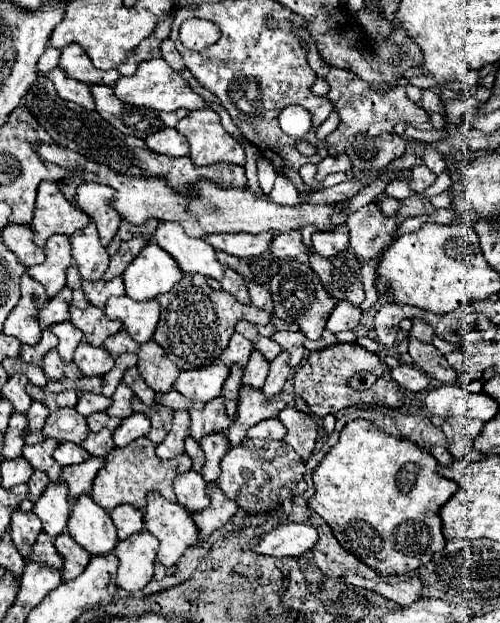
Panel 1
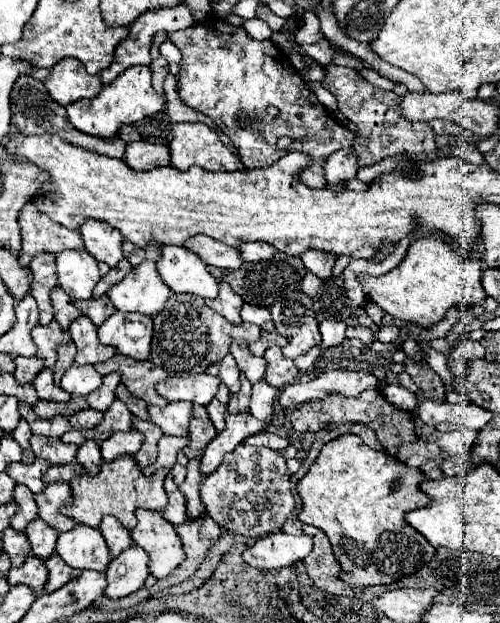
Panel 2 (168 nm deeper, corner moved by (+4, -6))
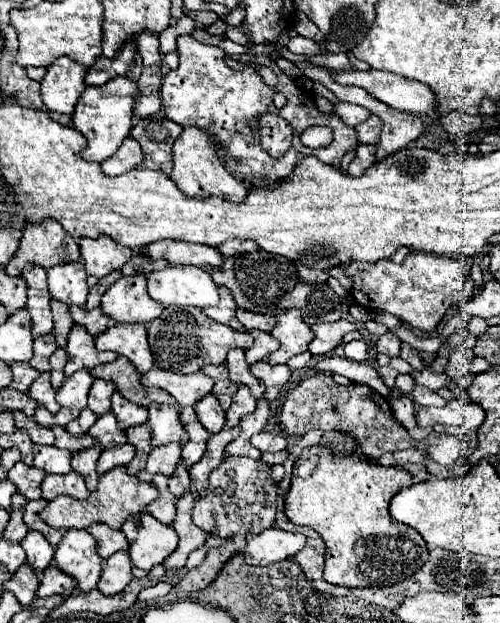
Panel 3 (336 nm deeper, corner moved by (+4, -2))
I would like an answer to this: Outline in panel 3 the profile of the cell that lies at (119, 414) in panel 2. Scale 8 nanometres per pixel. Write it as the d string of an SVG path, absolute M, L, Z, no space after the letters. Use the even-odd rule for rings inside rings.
M107 411L105 415L101 415L95 425L89 429L89 435L99 439L99 443L105 447L115 447L115 445L123 445L127 441L127 435L123 429L119 429L117 419L113 415L113 411Z

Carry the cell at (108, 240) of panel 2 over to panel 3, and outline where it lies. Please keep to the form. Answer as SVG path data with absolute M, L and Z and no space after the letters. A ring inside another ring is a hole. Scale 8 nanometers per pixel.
M99 235L97 239L81 237L81 259L85 261L85 269L89 275L95 275L101 279L103 275L121 269L121 265L133 255L133 251L125 245L119 245L107 235Z

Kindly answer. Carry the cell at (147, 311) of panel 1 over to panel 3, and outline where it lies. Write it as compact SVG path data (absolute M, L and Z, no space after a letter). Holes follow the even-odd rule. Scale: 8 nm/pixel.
M115 323L107 331L95 337L99 351L115 351L127 357L139 373L147 373L153 367L153 355L147 343L147 329L143 323Z

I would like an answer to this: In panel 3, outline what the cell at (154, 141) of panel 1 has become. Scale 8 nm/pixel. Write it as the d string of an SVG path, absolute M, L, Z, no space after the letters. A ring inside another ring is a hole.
M127 137L123 141L123 145L119 147L119 151L101 163L101 169L109 177L121 175L121 173L137 169L143 163L143 159L145 159L145 155L143 155L141 147L137 145L137 141L133 137Z

